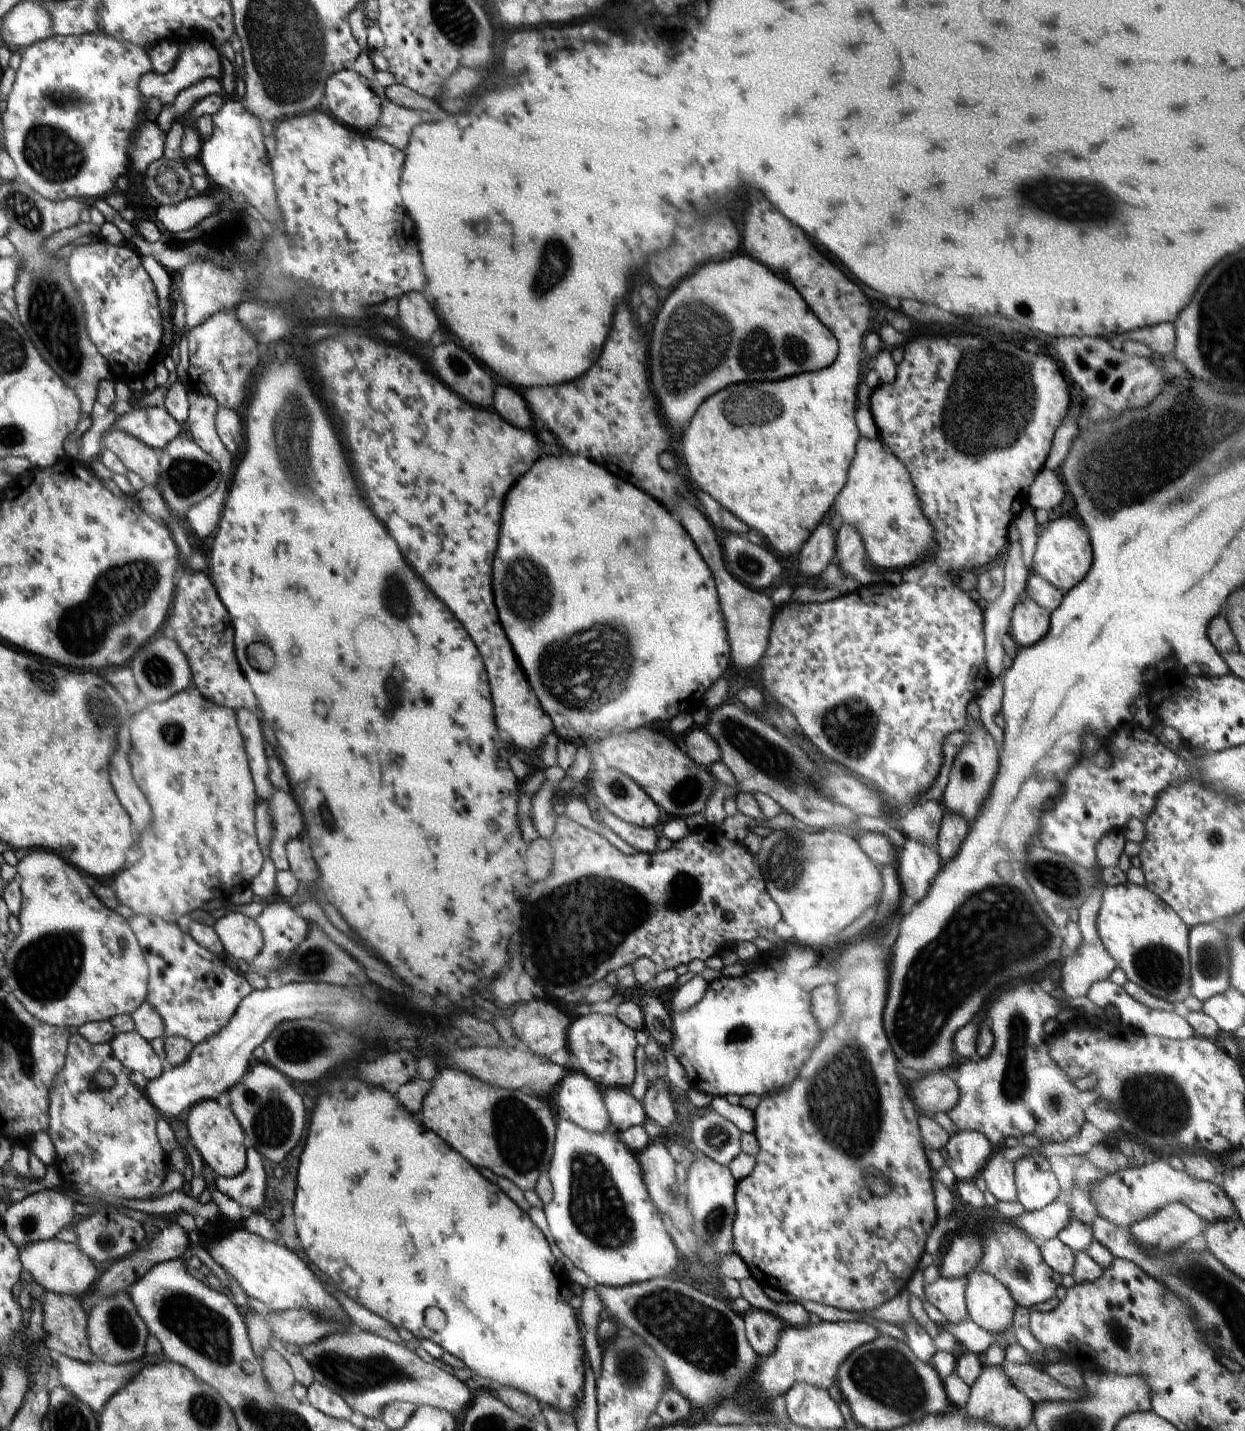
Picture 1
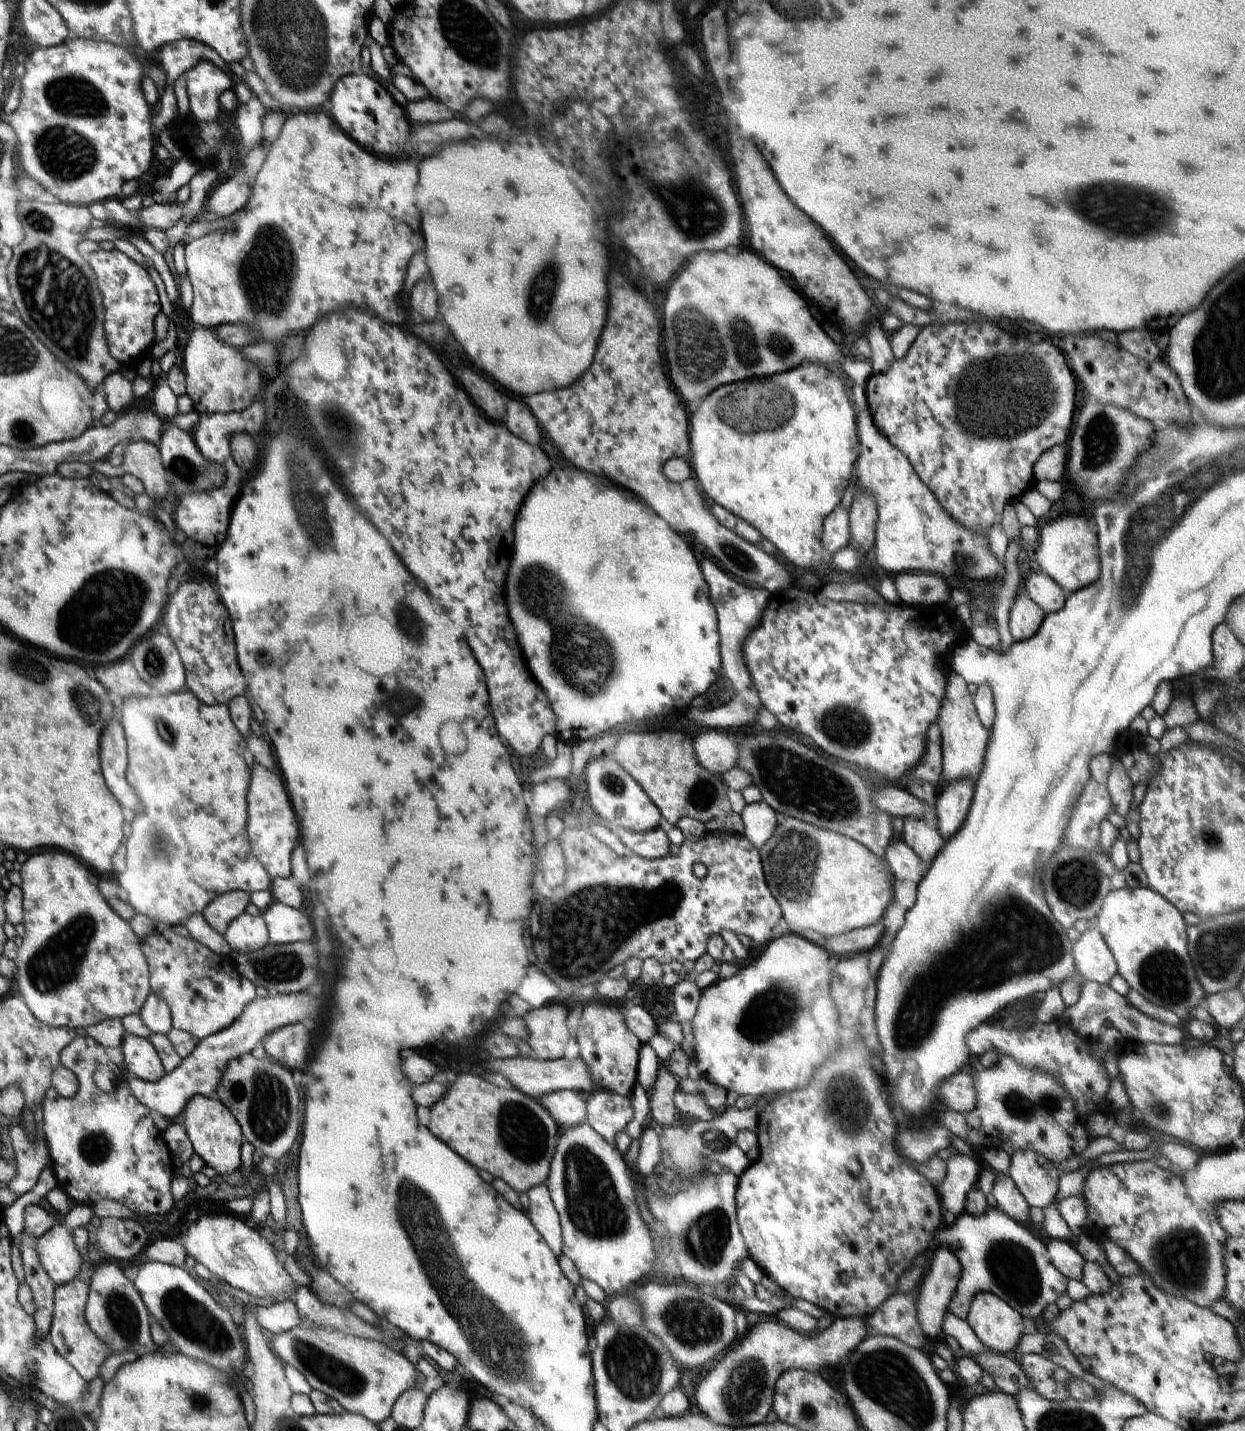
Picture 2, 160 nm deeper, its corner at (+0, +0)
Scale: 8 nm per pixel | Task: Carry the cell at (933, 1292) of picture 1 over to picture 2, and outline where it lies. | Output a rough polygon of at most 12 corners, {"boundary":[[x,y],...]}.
{"boundary":[[998,1208],[938,1230],[961,1264],[948,1307],[980,1293],[1030,1324],[1067,1291],[1047,1245]]}

